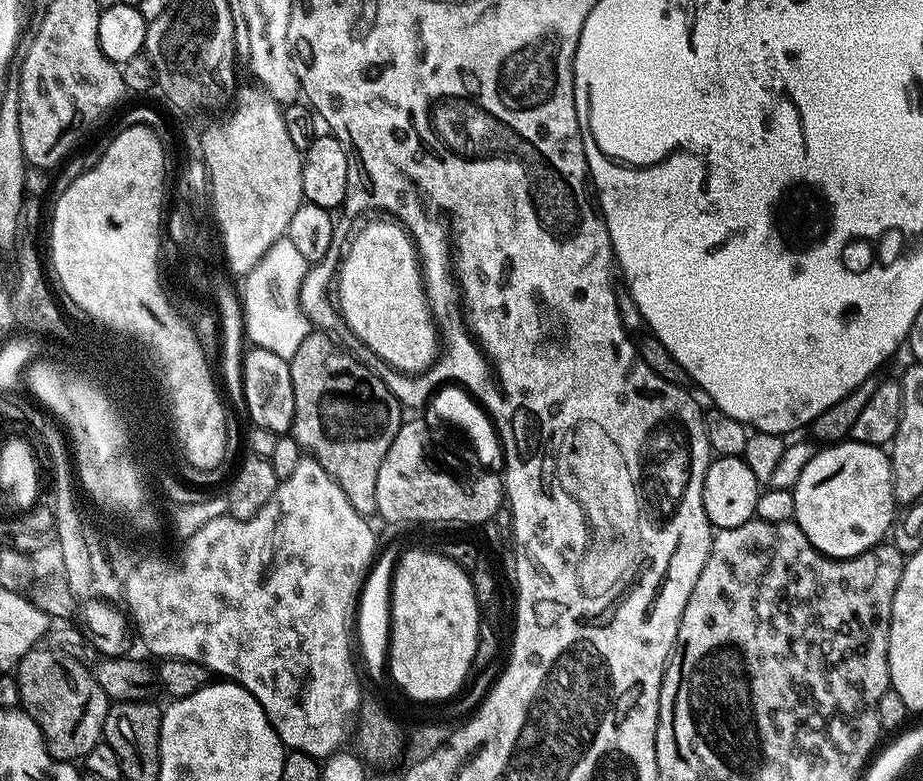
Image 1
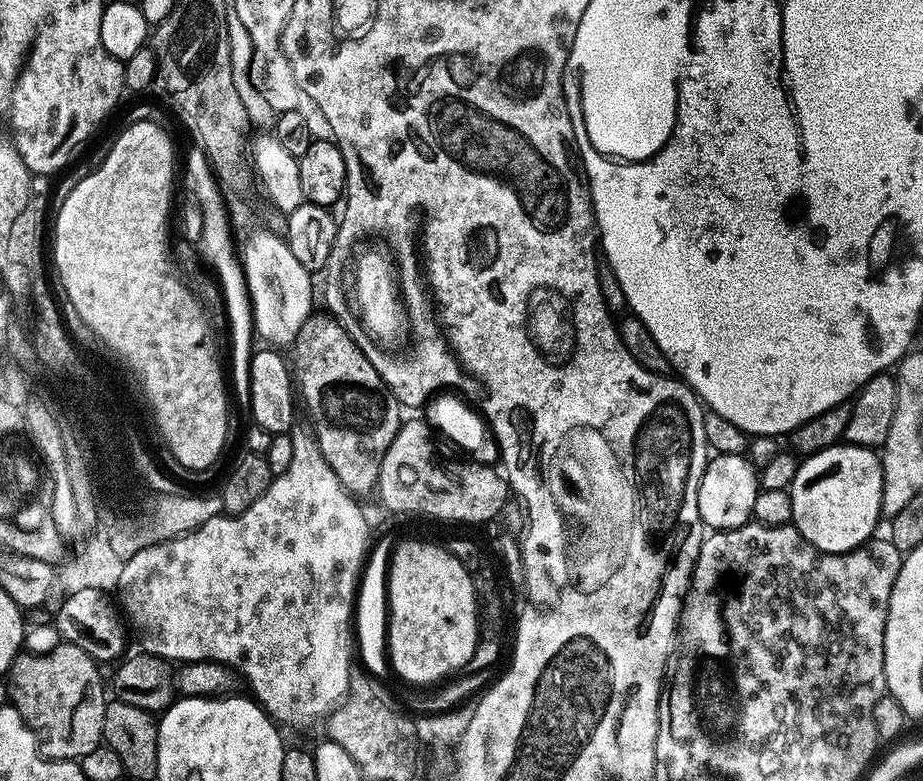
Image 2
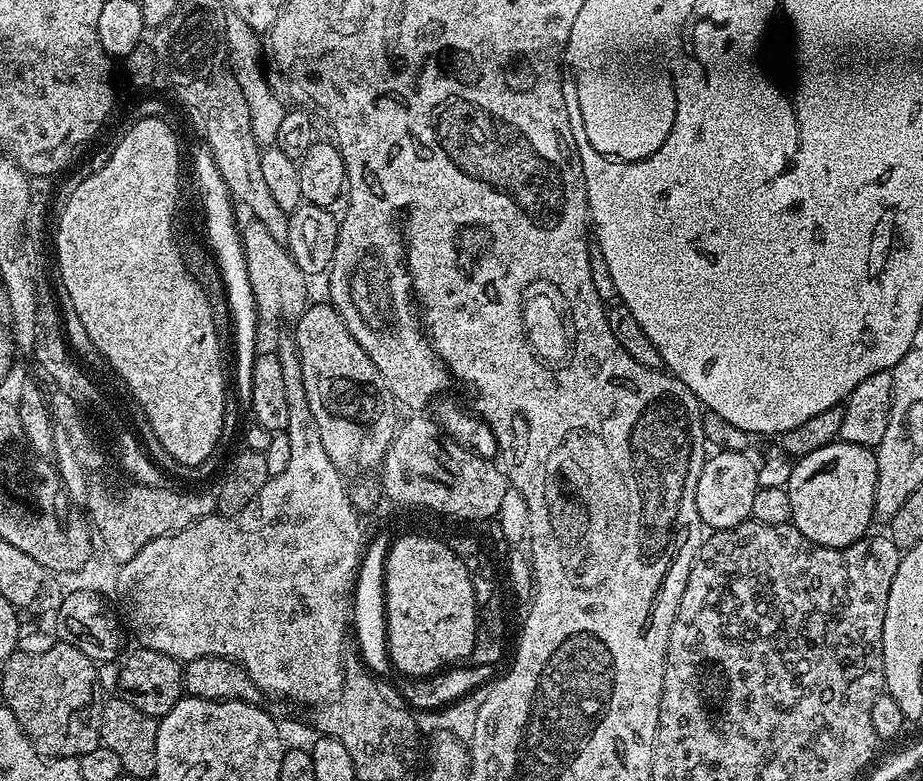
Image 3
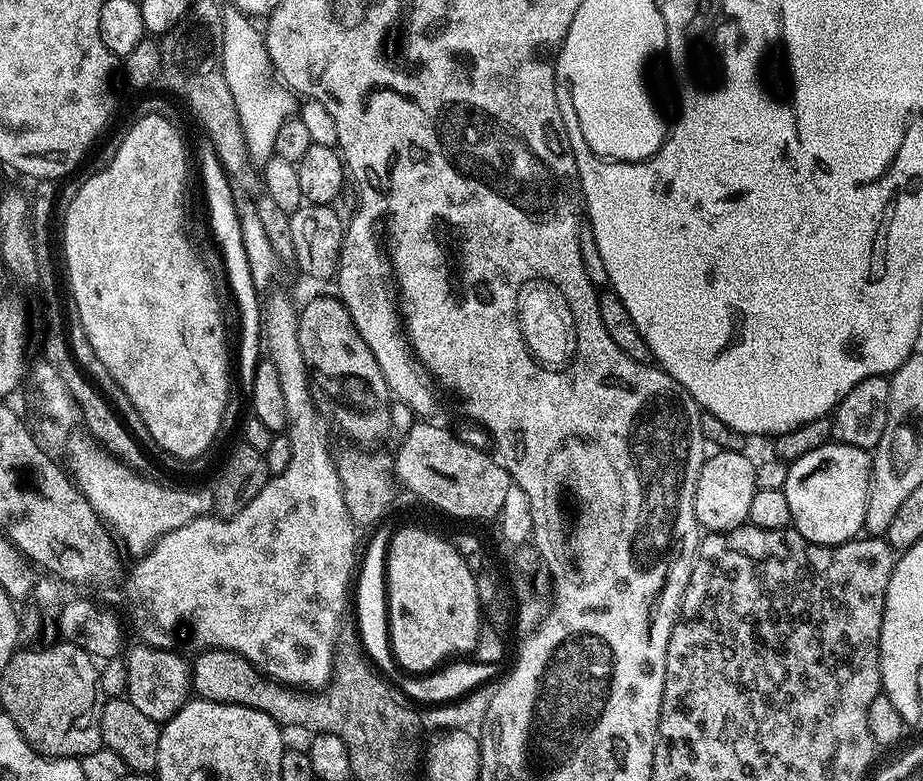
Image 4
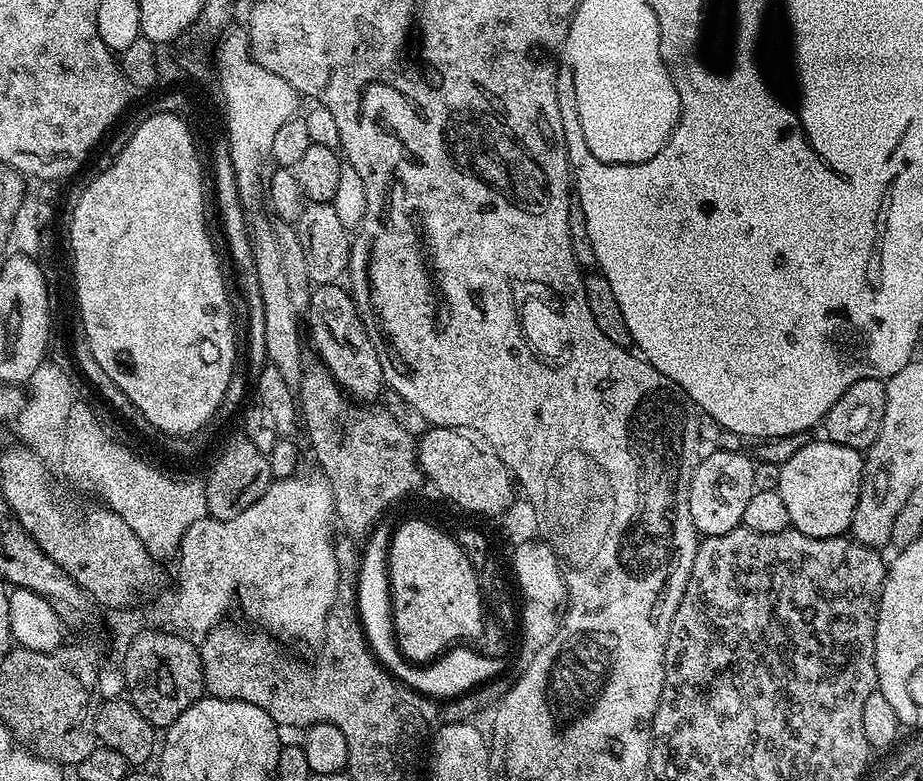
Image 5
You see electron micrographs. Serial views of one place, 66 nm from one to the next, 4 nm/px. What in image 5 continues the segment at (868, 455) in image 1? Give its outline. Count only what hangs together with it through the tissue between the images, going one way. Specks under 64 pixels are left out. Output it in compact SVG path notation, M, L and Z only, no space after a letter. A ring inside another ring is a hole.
M819 438L813 442L806 442L790 458L790 462L780 465L780 486L778 491L782 501L786 504L791 527L797 532L813 536L814 538L826 538L827 536L845 535L852 527L854 510L858 506L858 494L860 483L864 481L864 456L861 449L850 446L838 446L826 438Z

